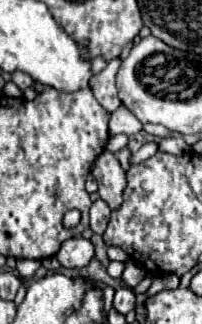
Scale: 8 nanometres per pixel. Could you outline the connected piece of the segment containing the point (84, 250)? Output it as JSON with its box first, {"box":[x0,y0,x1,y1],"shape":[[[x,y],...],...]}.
{"box":[55,236,93,268],"shape":[[[81,236],[69,238],[61,244],[55,258],[63,268],[83,268],[93,258],[93,244]]]}

